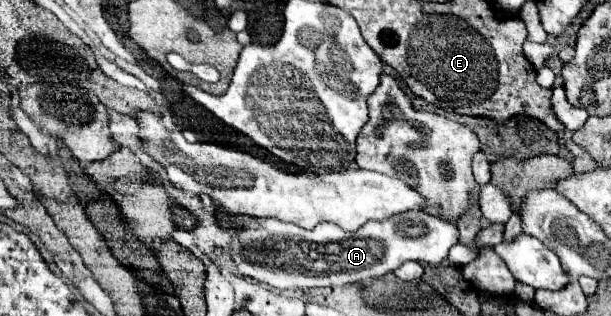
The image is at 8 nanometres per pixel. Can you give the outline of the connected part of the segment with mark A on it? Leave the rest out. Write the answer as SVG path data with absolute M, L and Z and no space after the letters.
M405 212L383 222L367 222L355 232L345 232L337 224L319 224L313 230L299 228L275 218L259 220L259 228L241 228L231 256L239 274L251 276L279 290L307 290L319 286L363 284L393 272L407 260L421 264L441 264L451 246L459 242L459 230L423 212Z

